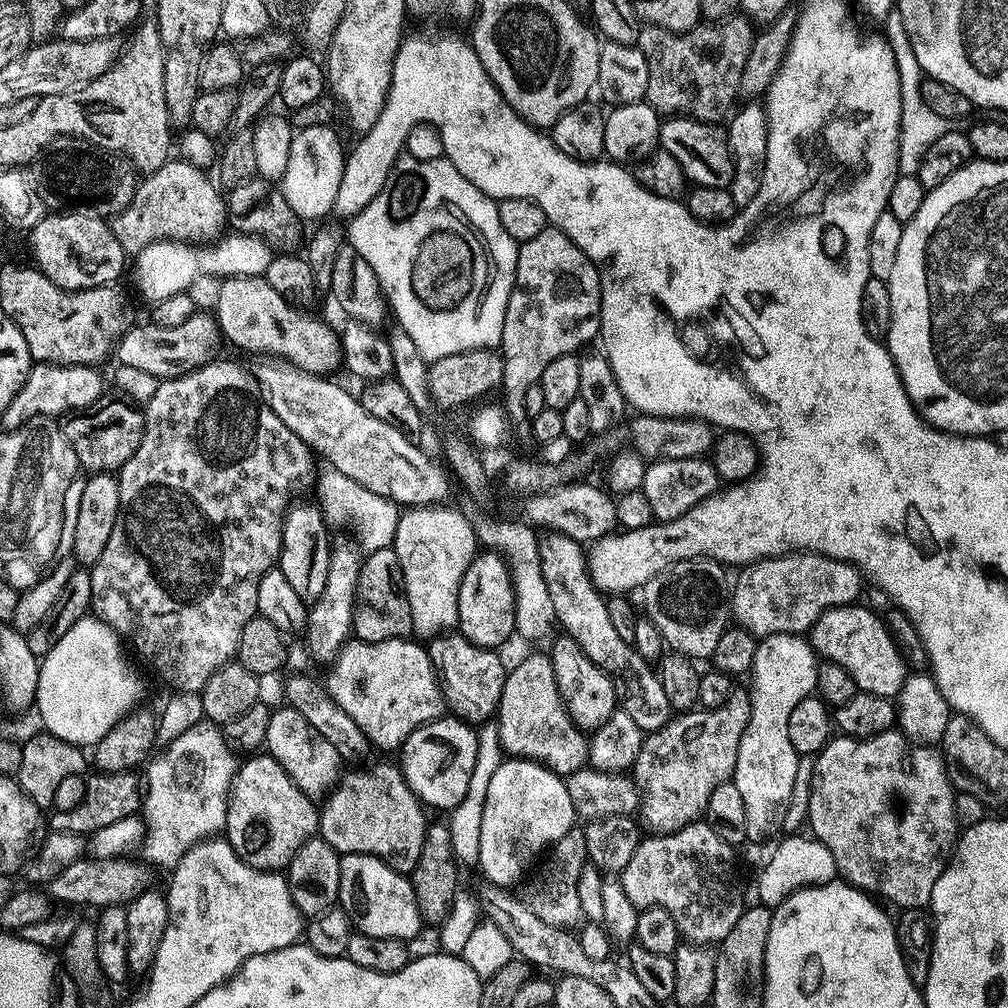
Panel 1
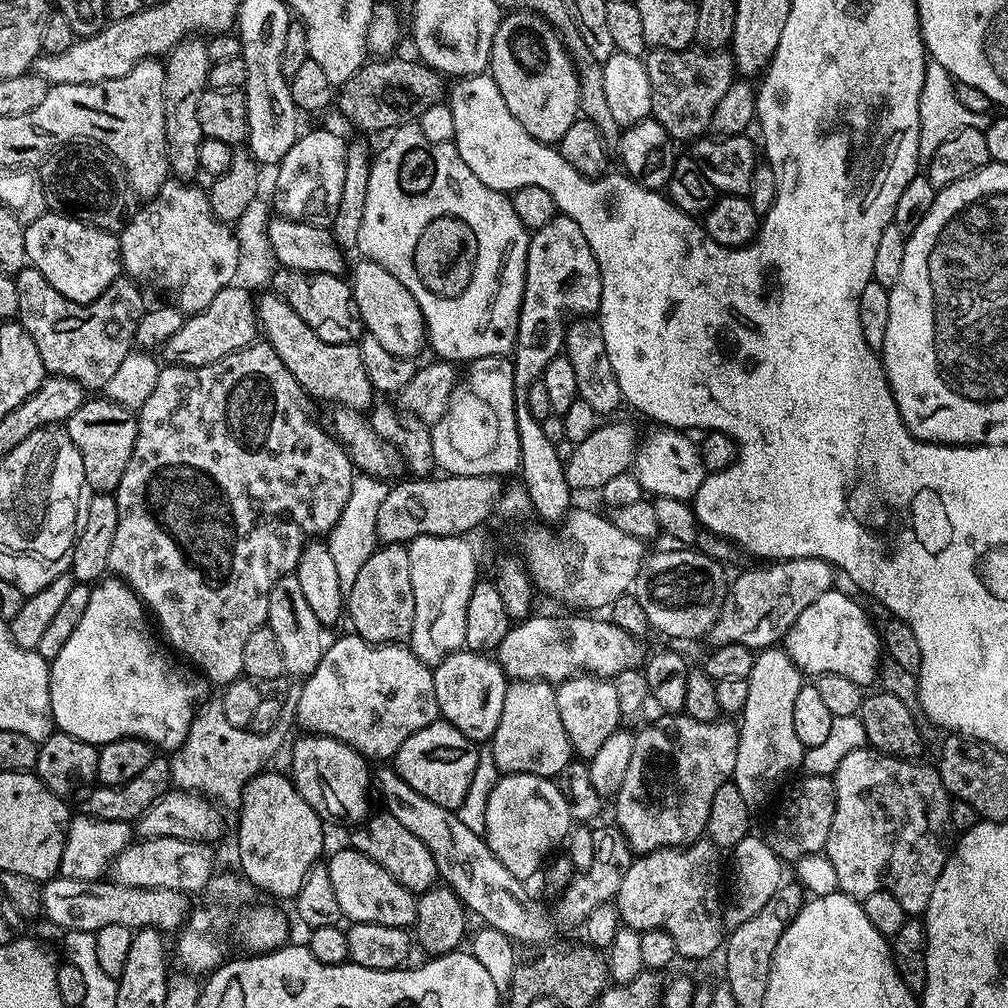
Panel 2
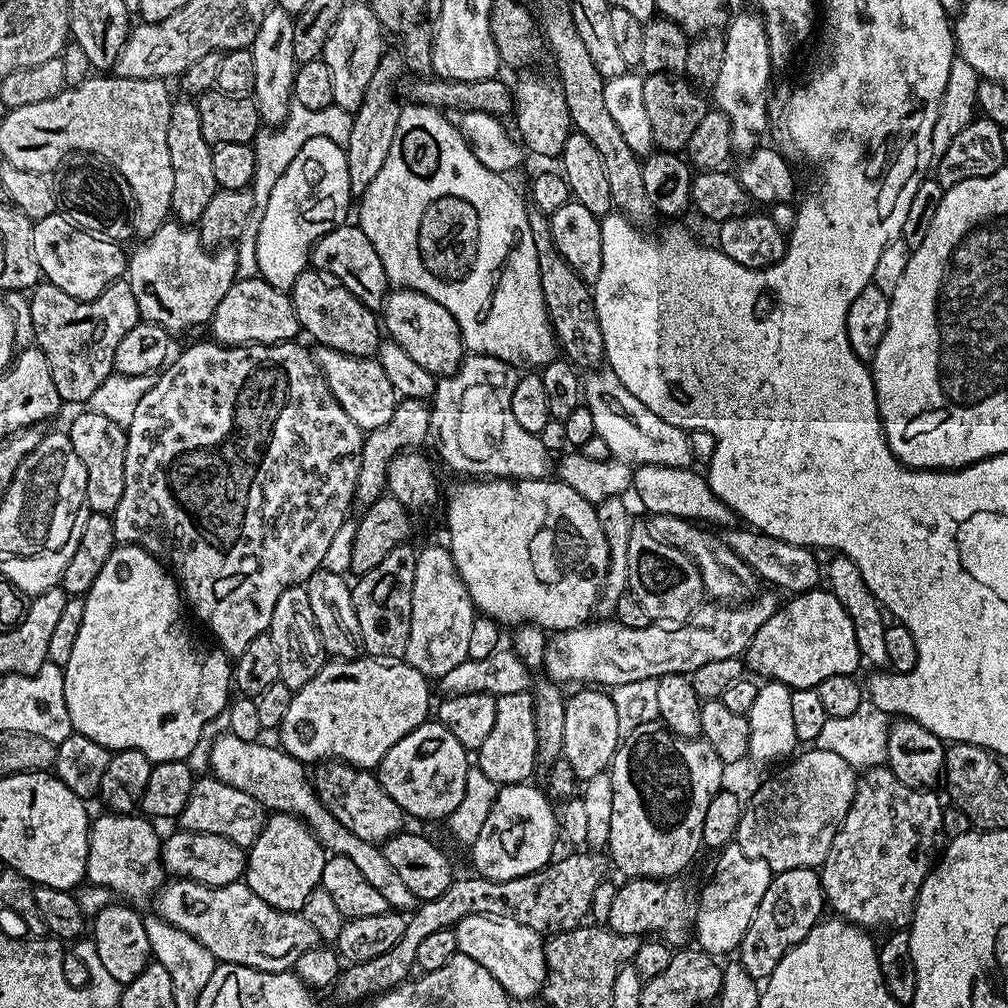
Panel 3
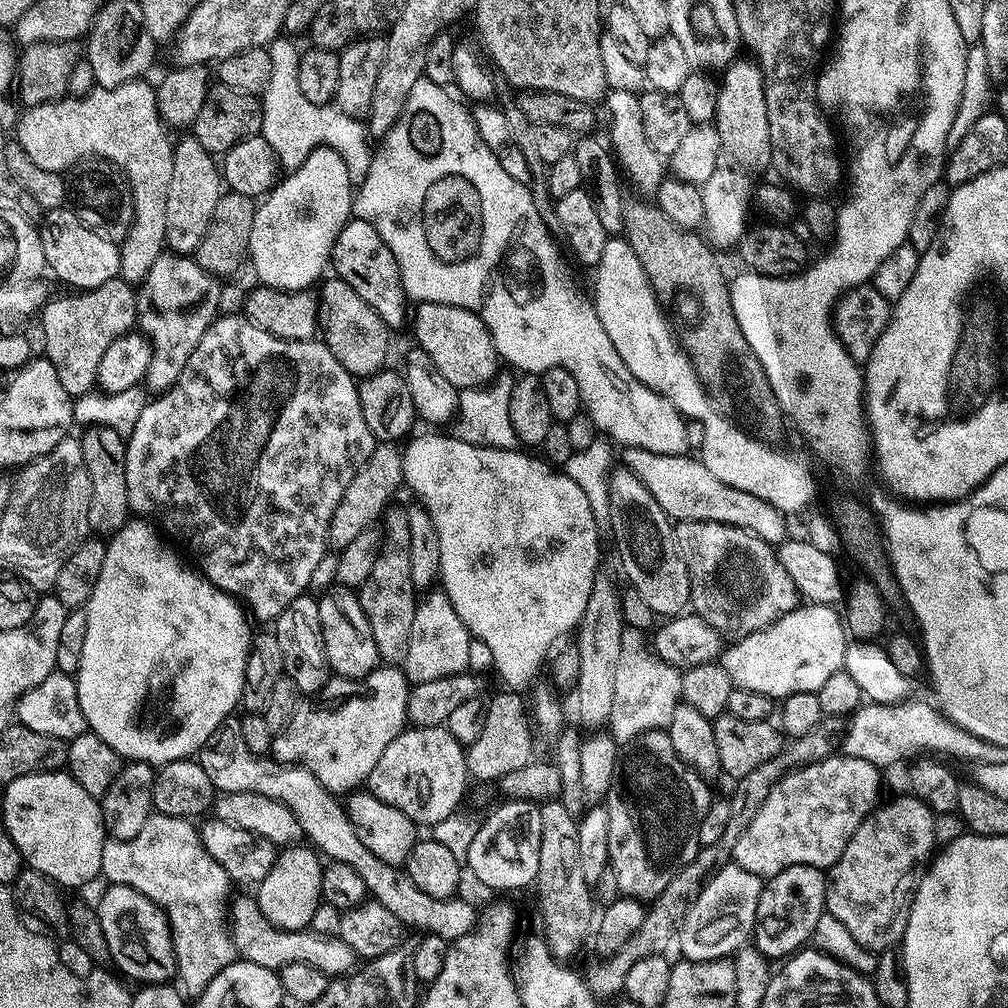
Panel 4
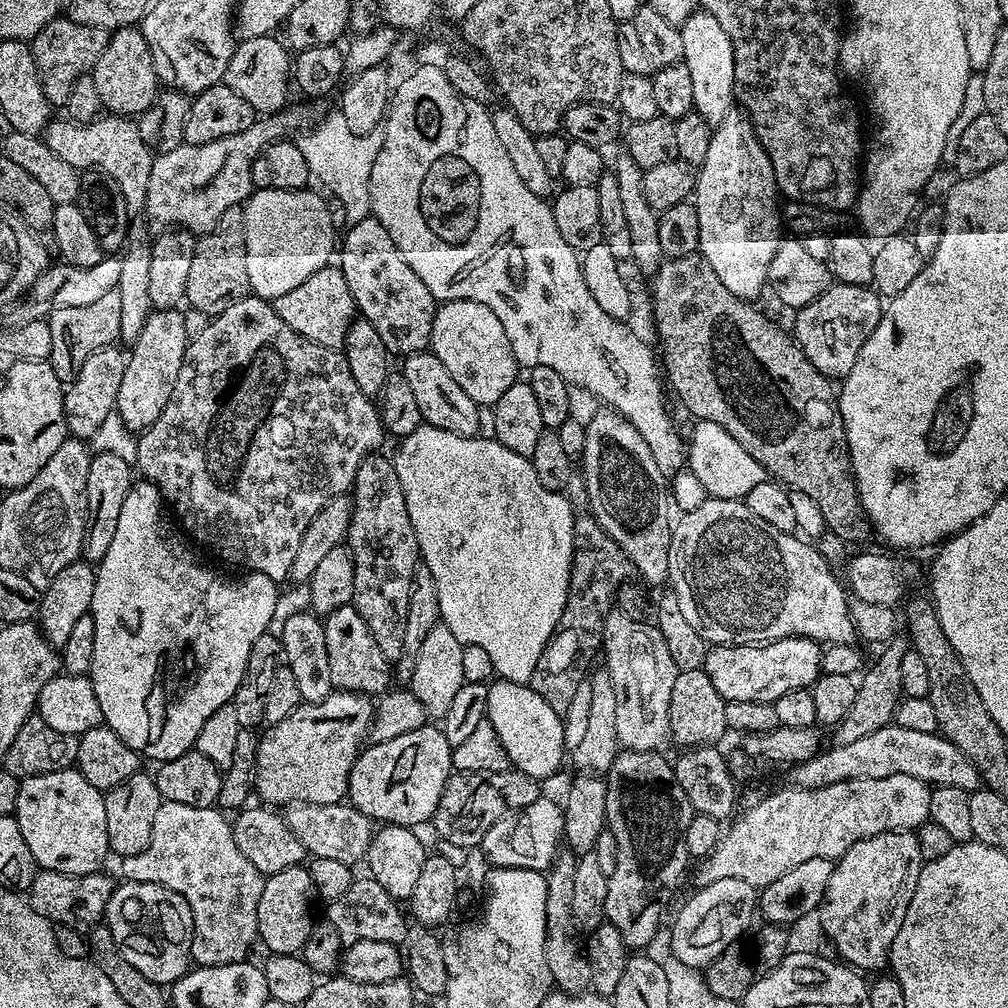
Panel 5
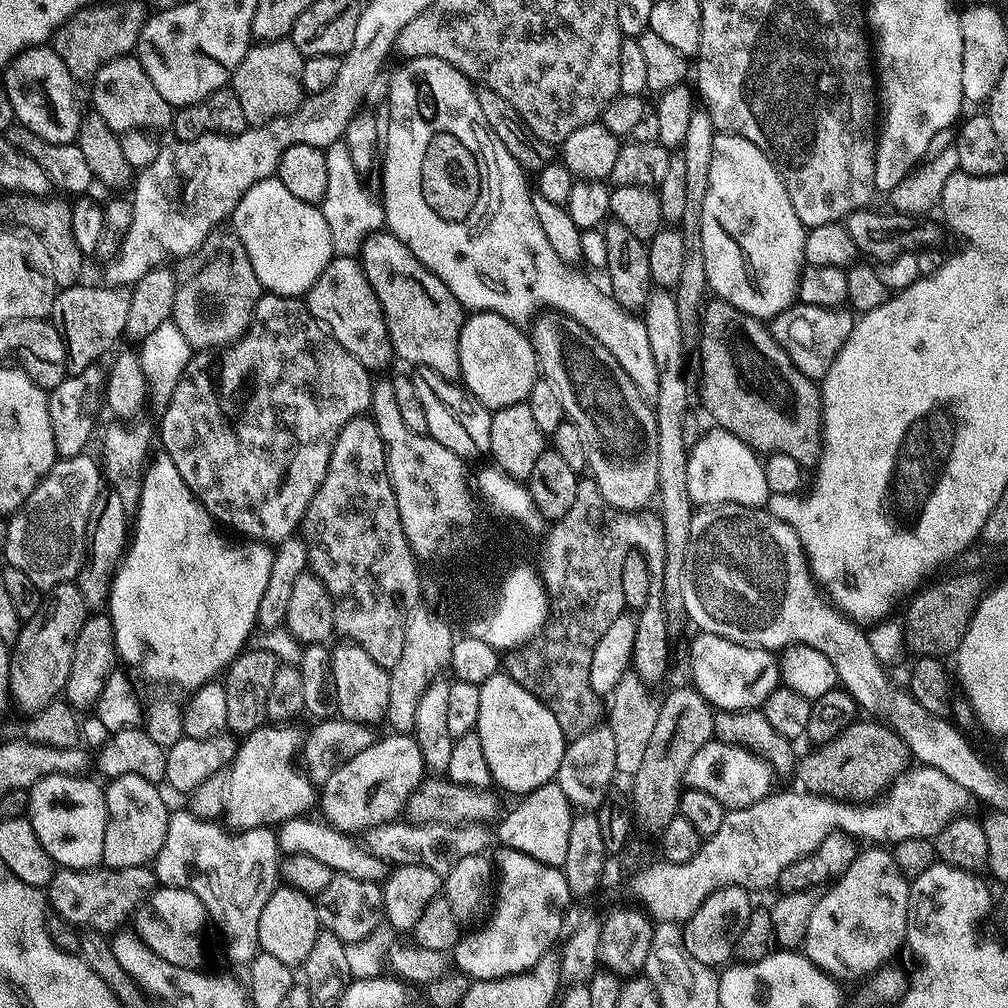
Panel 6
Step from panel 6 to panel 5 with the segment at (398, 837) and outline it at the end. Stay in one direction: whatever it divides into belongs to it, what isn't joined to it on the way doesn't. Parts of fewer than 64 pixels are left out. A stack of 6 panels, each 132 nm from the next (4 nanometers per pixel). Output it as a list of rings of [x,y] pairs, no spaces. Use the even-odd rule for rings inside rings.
[[[351,803],[290,804],[283,809],[284,821],[289,830],[302,842],[304,851],[312,858],[335,858],[350,866],[363,861],[368,854],[374,835],[374,821],[353,808]]]

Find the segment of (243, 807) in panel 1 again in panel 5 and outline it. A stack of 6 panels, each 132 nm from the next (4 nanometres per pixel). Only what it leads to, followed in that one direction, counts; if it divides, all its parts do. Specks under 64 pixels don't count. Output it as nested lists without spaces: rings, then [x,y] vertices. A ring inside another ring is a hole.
[[[295,864],[286,870],[278,870],[267,877],[258,898],[258,926],[256,935],[259,943],[265,944],[269,953],[278,956],[295,956],[303,949],[306,938],[314,923],[312,900],[316,887],[310,878],[307,867]]]

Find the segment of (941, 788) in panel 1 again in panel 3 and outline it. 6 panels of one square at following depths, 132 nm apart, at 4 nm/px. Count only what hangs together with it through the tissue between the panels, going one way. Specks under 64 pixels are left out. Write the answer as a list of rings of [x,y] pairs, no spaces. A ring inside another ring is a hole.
[[[886,766],[869,768],[857,779],[852,809],[818,869],[827,907],[839,919],[865,930],[904,930],[911,925],[922,882],[942,848],[945,805],[936,794],[898,782]]]

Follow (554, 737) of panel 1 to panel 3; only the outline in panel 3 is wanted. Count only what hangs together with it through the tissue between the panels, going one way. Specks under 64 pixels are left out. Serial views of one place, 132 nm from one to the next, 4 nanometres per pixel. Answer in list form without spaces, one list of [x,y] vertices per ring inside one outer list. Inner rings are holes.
[[[531,691],[518,694],[502,694],[496,697],[494,726],[486,737],[486,742],[475,753],[474,764],[498,786],[505,784],[523,784],[533,779],[538,751],[538,739],[535,734],[535,702]]]

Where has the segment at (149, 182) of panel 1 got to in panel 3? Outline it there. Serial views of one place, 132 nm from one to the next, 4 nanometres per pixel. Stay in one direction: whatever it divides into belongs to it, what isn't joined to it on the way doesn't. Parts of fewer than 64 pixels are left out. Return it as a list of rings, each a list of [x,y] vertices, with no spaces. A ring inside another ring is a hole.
[[[179,222],[163,224],[154,230],[154,234],[143,237],[139,243],[128,256],[126,279],[130,290],[134,290],[134,302],[138,302],[141,317],[162,326],[169,334],[184,332],[195,324],[207,325],[214,310],[218,310],[218,302],[222,302],[226,290],[230,290],[230,286],[237,280],[235,247],[221,246],[212,251],[200,240],[199,231],[195,227]]]

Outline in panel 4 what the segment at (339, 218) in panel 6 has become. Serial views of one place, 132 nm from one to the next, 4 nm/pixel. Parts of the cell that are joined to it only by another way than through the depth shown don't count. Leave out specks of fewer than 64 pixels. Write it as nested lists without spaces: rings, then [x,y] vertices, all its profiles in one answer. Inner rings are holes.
[[[278,35],[267,45],[270,54],[270,81],[260,96],[263,110],[261,136],[268,142],[281,167],[292,171],[318,147],[335,150],[346,162],[346,170],[354,186],[362,184],[372,166],[373,149],[367,125],[357,117],[346,114],[334,102],[330,104],[310,102],[299,89],[299,47],[285,35]],[[370,141],[370,142],[369,142]]]

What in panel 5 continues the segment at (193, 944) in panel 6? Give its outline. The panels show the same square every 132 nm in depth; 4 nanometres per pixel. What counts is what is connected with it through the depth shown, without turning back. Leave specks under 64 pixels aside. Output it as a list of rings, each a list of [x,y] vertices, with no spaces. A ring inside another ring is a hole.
[[[124,880],[115,885],[109,898],[106,927],[110,930],[122,958],[126,958],[126,962],[130,962],[130,966],[134,966],[134,970],[139,970],[147,980],[161,986],[175,984],[190,971],[192,925],[192,911],[186,898],[161,884]]]

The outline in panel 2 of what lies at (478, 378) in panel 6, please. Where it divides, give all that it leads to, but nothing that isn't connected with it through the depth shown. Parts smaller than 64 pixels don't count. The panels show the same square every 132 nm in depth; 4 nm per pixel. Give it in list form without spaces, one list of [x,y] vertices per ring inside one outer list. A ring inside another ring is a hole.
[[[363,258],[358,262],[352,276],[350,272],[350,283],[352,297],[365,331],[376,338],[390,354],[415,359],[427,343],[427,328],[424,322],[426,314],[415,302],[406,286],[402,285],[398,278],[394,278],[385,267]]]

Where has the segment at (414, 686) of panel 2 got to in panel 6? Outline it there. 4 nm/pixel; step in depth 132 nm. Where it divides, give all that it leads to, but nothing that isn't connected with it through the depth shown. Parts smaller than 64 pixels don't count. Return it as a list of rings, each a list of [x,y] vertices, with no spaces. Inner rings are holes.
[[[268,722],[243,737],[230,765],[230,802],[226,820],[233,829],[279,826],[285,820],[303,817],[318,804],[318,788],[303,771],[296,769],[302,752],[302,734],[292,722]]]

